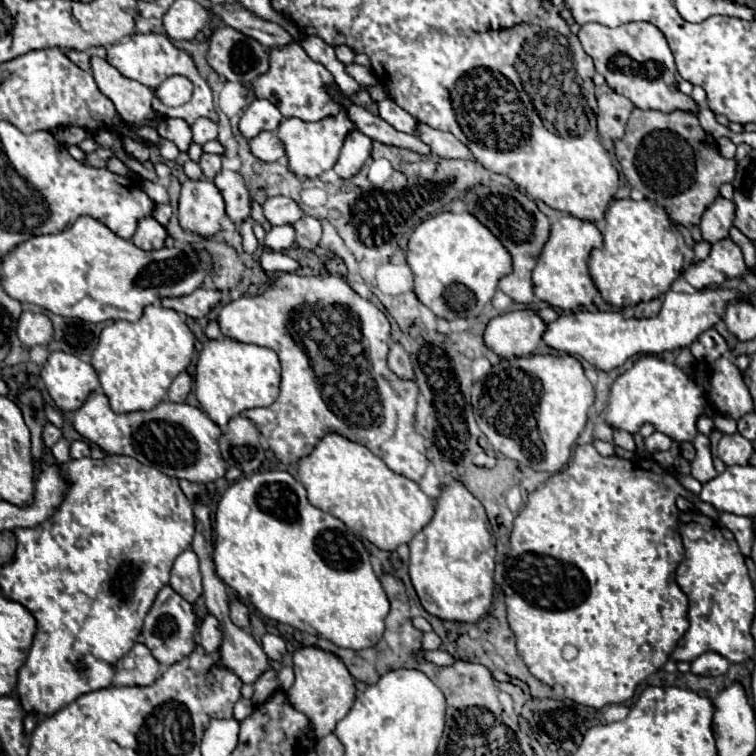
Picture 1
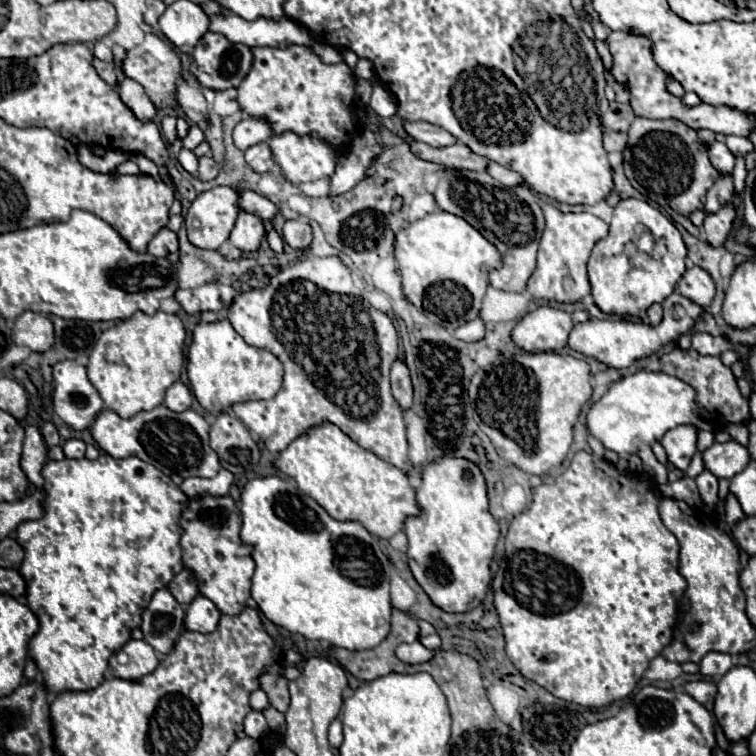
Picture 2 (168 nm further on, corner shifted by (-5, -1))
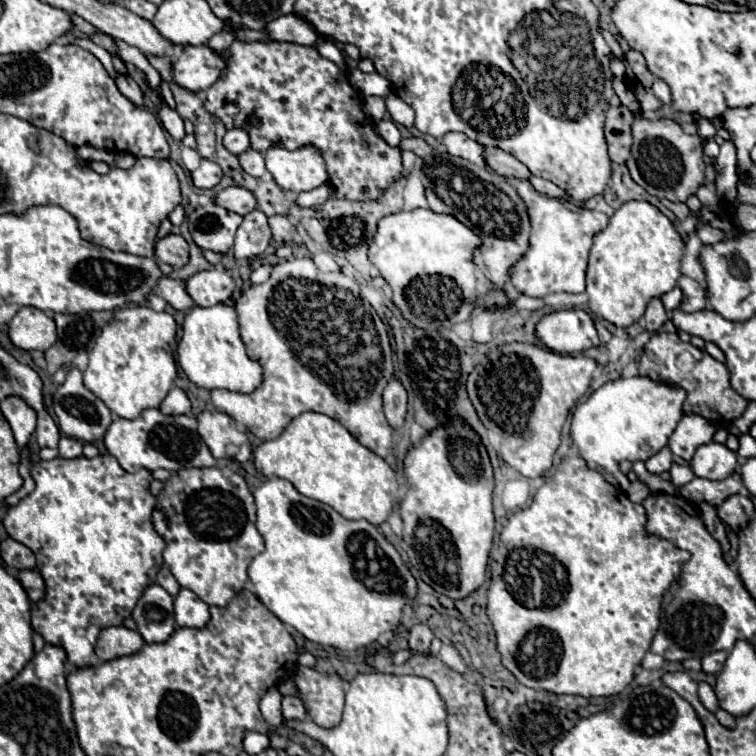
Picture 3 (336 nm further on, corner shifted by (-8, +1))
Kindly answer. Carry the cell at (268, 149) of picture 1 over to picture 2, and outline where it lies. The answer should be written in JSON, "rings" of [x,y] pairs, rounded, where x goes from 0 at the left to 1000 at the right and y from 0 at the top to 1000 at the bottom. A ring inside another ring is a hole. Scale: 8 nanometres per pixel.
{"rings":[[[339,190],[339,193],[331,193],[325,201],[325,214],[331,217],[333,225],[339,228],[357,228],[362,225],[365,214],[362,214],[362,206],[357,204],[357,193],[354,190]]]}

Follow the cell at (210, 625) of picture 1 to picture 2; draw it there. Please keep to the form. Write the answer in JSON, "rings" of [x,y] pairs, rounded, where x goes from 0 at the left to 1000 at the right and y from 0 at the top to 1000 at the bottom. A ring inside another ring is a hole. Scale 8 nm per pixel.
{"rings":[[[262,788],[246,807],[246,831],[267,839],[283,836],[291,823],[291,807],[270,788]]]}

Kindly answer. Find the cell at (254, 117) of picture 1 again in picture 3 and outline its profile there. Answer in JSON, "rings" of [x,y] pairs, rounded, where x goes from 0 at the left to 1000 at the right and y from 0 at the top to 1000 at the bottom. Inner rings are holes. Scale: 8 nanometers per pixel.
{"rings":[[[308,169],[308,172],[303,172],[298,180],[295,180],[295,193],[306,201],[306,204],[319,204],[319,201],[324,201],[327,196],[329,196],[329,180],[327,180],[327,175],[324,172],[319,172],[319,169]]]}

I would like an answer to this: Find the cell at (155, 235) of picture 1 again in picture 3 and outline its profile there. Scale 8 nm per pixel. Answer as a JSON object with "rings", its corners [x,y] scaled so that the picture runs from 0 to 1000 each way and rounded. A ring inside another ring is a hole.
{"rings":[[[224,310],[224,312],[218,312],[216,317],[208,320],[205,341],[210,347],[226,349],[229,354],[242,354],[250,344],[250,323],[245,320],[242,312]]]}

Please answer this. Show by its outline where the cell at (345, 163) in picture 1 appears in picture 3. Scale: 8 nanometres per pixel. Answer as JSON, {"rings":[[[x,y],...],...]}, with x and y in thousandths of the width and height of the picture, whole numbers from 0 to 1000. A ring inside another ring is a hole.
{"rings":[[[427,243],[417,251],[409,251],[409,254],[398,254],[390,259],[390,270],[396,275],[411,275],[411,272],[419,272],[419,270],[427,270],[433,262],[435,262],[435,254],[438,254],[438,246],[435,243]]]}

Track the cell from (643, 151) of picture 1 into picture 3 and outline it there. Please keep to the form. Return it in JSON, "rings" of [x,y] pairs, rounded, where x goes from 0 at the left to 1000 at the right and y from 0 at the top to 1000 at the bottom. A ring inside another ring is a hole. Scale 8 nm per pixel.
{"rings":[[[843,153],[837,161],[837,196],[835,209],[829,212],[829,222],[835,235],[872,265],[882,262],[888,267],[906,267],[909,259],[922,254],[922,246],[933,243],[927,183],[906,177],[890,159]]]}

